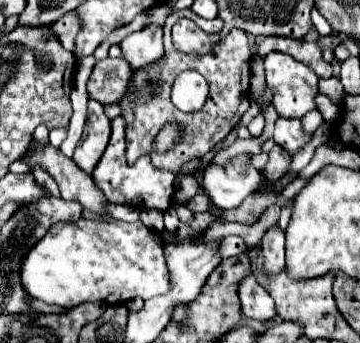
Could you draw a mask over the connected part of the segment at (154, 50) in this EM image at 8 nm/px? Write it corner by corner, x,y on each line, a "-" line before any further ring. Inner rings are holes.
151,26
141,32
133,32
123,38
119,46
123,50
123,58
131,64
133,70
147,68
163,58
163,30

